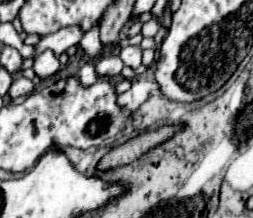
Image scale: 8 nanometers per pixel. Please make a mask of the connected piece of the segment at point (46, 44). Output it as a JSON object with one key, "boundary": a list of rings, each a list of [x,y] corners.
{"boundary":[[[78,26],[62,28],[62,30],[58,30],[58,32],[40,36],[38,44],[34,46],[34,52],[36,52],[36,56],[38,56],[38,54],[44,52],[44,50],[52,50],[56,56],[60,56],[60,54],[66,52],[70,46],[78,44],[82,36],[84,36],[84,32],[82,32]]]}

